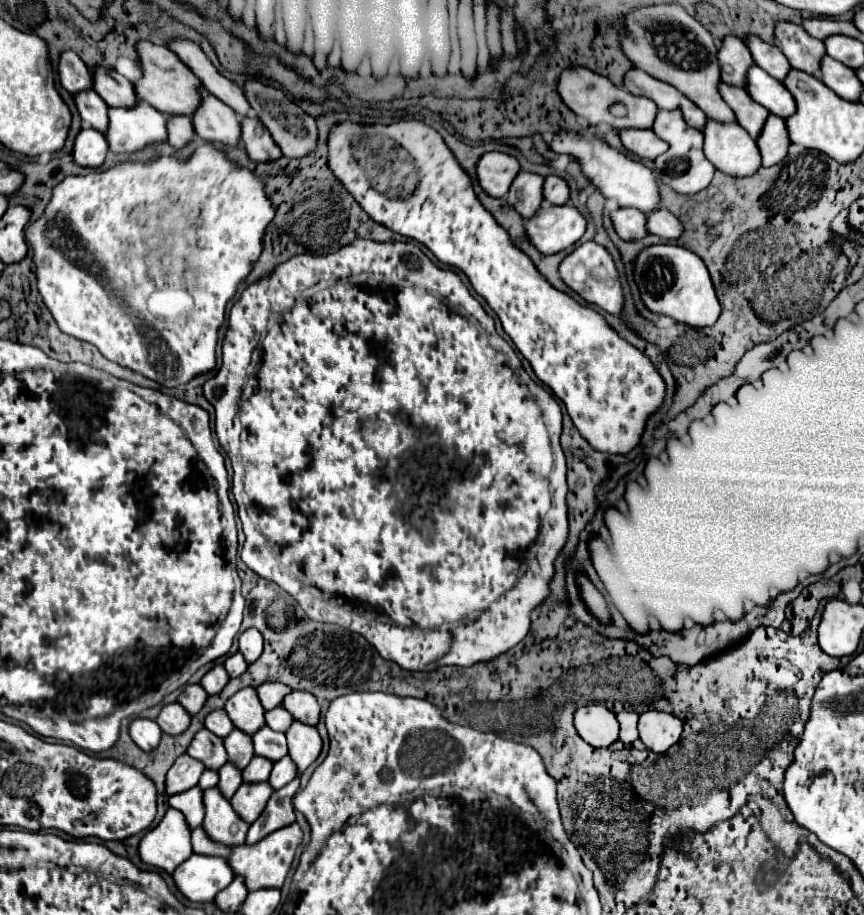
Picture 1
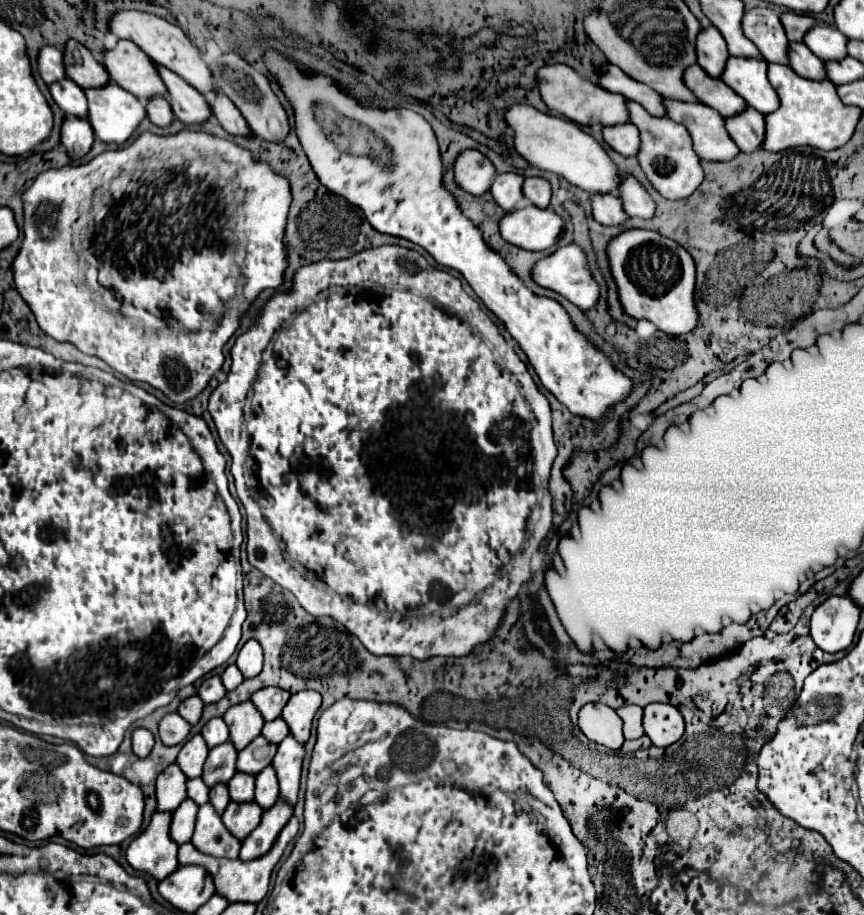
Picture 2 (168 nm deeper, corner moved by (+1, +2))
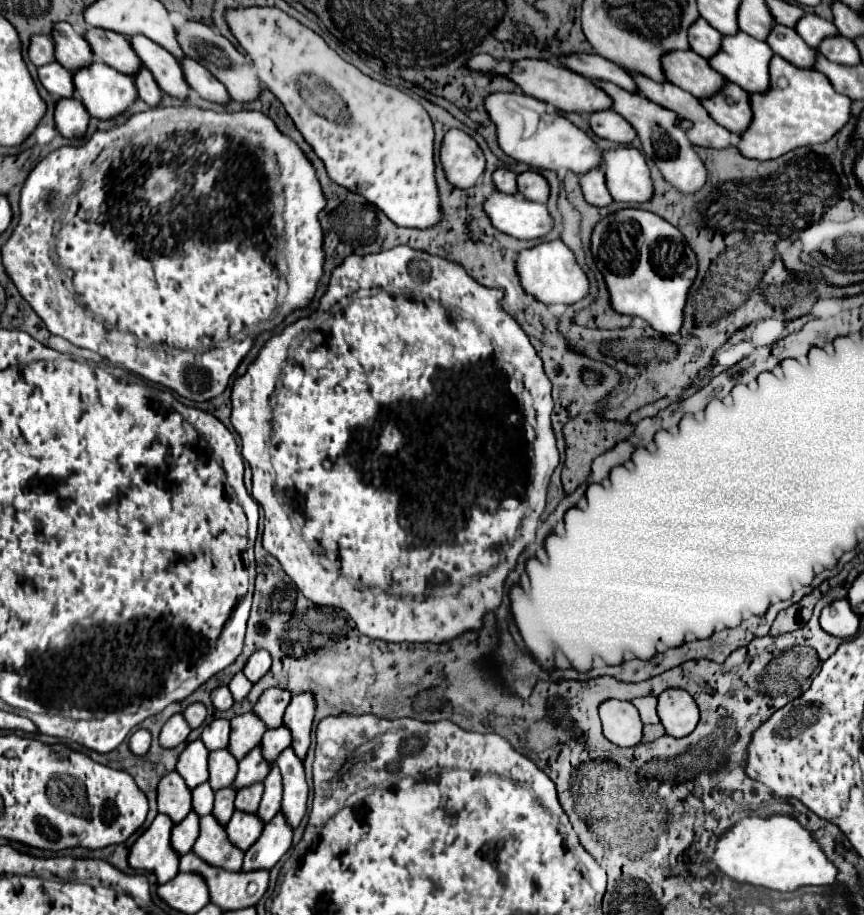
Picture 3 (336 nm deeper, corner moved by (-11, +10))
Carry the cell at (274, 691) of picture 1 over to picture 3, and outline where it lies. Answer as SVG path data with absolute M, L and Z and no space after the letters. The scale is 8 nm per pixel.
M271 687L271 689L263 691L263 695L259 697L253 711L255 711L255 715L259 715L263 719L263 723L269 729L279 727L283 723L283 715L285 715L289 701L291 701L291 691L281 689L281 687Z

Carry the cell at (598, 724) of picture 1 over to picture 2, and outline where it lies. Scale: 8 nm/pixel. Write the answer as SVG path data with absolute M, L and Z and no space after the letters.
M587 703L579 711L579 727L587 739L613 751L619 751L625 741L621 725L621 717L615 713L615 709L603 703Z

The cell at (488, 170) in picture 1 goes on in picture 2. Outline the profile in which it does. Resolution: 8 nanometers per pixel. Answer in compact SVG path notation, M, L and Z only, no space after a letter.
M475 149L461 151L455 159L453 169L455 169L455 183L471 195L483 195L495 179L495 169L491 161Z

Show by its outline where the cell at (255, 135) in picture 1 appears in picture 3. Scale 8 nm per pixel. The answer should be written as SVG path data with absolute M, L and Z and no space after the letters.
M183 59L181 61L183 73L187 83L207 101L217 103L217 105L227 105L231 101L231 95L227 93L227 87L215 79L215 75L211 75L209 69L205 69L201 63L197 63L195 59Z

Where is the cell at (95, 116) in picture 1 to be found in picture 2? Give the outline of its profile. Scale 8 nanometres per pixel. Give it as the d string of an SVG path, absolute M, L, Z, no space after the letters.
M61 79L59 83L51 83L49 91L53 101L59 105L59 109L65 115L73 115L81 119L87 117L87 99L77 83L73 83L71 79Z

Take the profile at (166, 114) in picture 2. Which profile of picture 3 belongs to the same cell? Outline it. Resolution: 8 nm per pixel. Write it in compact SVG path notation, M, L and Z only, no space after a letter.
M143 67L143 71L139 71L139 77L135 77L135 81L137 81L137 87L139 87L139 97L141 97L147 105L157 107L157 105L161 103L161 99L163 99L163 91L161 91L159 85L155 83L151 71L147 71L147 69Z

